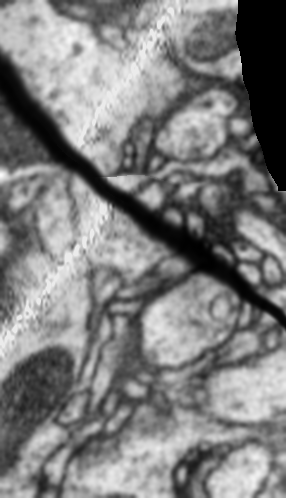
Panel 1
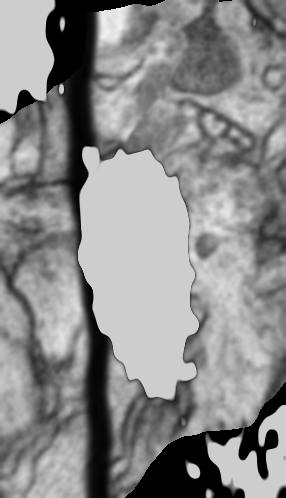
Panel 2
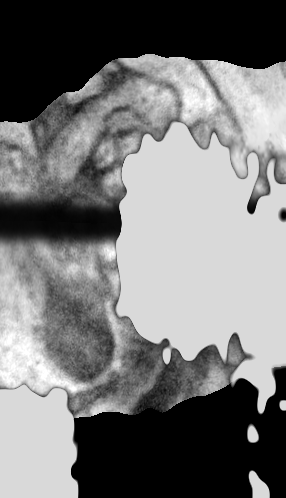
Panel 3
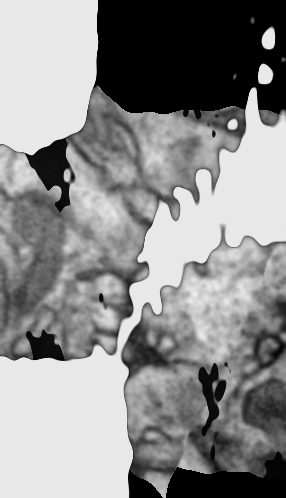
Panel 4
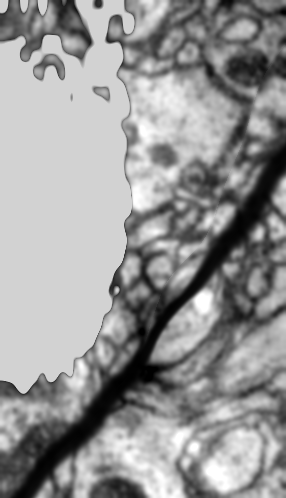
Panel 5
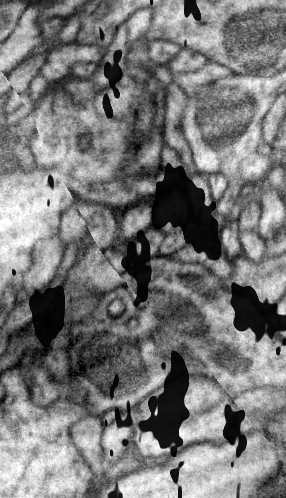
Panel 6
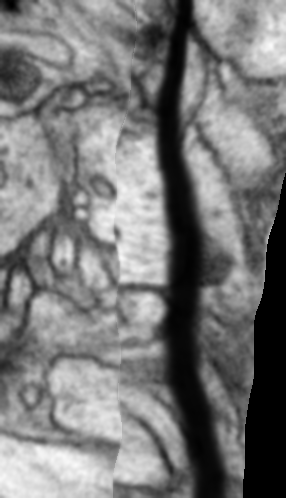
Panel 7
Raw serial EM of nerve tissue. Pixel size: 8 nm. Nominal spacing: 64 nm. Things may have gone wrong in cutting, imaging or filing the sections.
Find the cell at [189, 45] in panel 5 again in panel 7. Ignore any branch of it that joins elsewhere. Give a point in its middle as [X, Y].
[68, 99]

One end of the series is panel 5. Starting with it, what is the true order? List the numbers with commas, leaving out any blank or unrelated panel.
5, 1, 3, 7, 4, 2, 6

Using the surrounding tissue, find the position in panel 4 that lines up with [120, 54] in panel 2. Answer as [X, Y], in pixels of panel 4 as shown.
[169, 461]

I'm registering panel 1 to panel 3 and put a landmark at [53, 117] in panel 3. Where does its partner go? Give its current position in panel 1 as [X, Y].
[273, 204]

